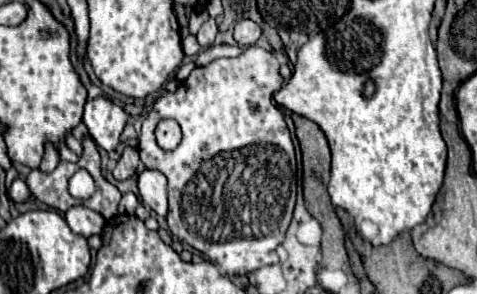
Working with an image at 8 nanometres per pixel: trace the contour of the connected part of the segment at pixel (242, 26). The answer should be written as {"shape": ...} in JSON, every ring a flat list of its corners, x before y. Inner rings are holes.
{"shape":[[242,19,242,21,238,21,234,25,234,39,236,39,236,43,240,47,256,45,256,41,260,39,260,35,262,35,260,27,254,21,250,21,250,19]]}

